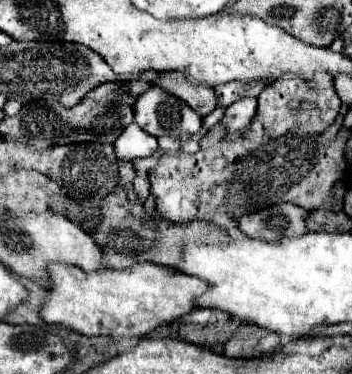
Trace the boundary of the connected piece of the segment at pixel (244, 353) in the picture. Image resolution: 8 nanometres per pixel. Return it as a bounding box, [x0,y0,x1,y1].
[225,323,281,357]

